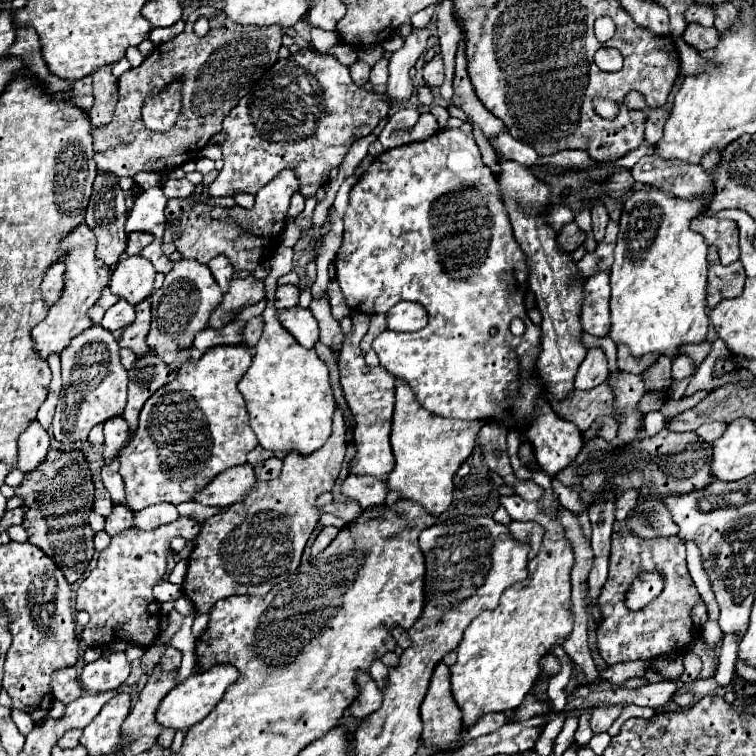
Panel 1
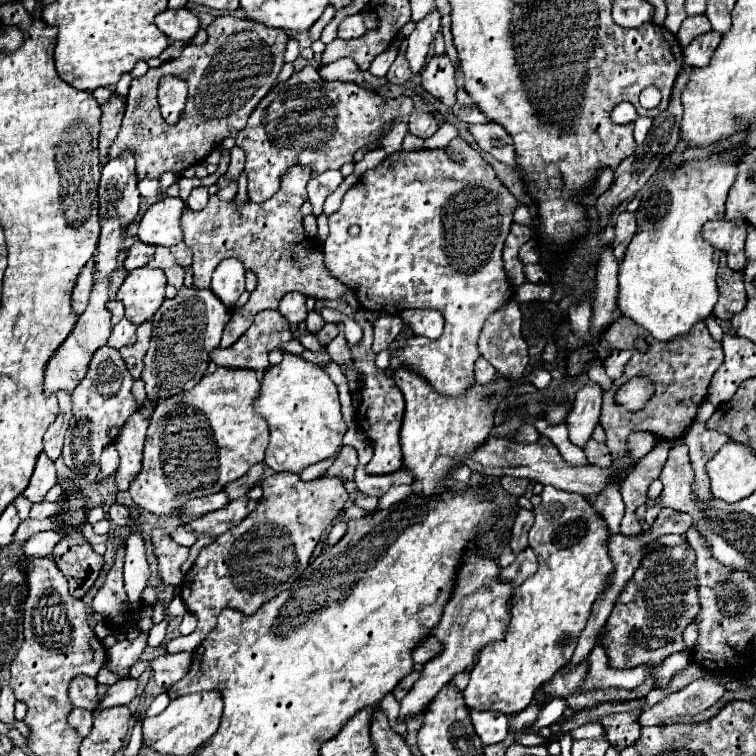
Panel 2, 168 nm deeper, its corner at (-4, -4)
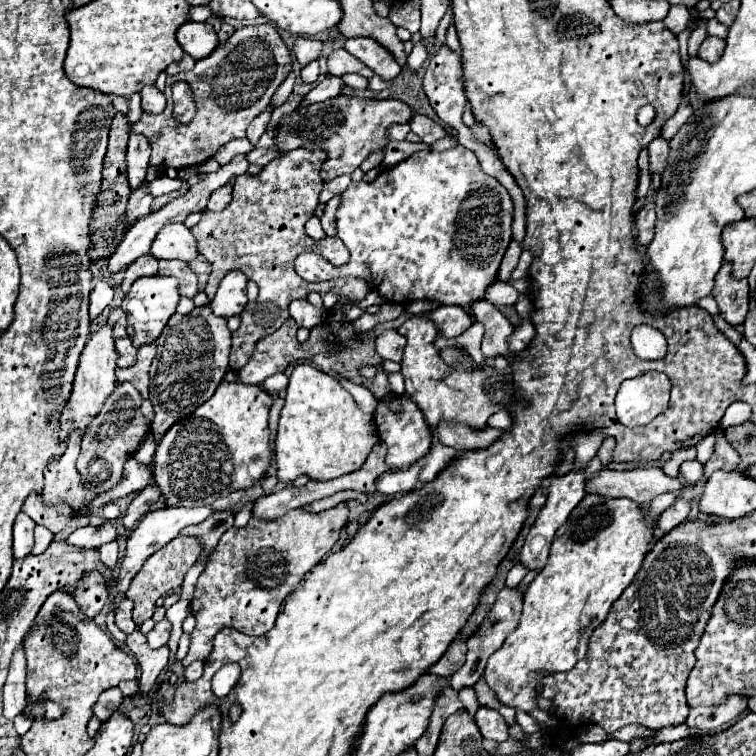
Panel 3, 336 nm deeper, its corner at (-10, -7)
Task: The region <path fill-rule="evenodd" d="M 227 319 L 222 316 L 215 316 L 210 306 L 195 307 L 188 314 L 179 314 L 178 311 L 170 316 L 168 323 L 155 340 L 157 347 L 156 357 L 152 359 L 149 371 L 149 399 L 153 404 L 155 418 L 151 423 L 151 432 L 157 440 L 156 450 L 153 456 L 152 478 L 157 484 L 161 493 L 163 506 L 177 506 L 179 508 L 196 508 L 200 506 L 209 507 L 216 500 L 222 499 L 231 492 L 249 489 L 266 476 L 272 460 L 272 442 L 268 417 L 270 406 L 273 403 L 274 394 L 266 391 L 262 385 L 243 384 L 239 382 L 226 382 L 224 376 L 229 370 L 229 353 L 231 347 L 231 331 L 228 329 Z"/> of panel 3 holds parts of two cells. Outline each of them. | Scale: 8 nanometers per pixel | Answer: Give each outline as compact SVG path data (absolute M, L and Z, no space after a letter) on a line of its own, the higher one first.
M208 305L195 307L188 314L177 311L155 340L157 352L149 371L149 399L155 413L151 432L157 441L174 423L192 415L197 406L206 403L224 379L229 370L231 347L231 331L226 321L222 316L215 316Z
M222 379L206 403L168 428L157 441L152 469L163 506L209 507L231 492L261 483L270 468L273 454L273 438L268 427L273 397L274 394L262 385Z

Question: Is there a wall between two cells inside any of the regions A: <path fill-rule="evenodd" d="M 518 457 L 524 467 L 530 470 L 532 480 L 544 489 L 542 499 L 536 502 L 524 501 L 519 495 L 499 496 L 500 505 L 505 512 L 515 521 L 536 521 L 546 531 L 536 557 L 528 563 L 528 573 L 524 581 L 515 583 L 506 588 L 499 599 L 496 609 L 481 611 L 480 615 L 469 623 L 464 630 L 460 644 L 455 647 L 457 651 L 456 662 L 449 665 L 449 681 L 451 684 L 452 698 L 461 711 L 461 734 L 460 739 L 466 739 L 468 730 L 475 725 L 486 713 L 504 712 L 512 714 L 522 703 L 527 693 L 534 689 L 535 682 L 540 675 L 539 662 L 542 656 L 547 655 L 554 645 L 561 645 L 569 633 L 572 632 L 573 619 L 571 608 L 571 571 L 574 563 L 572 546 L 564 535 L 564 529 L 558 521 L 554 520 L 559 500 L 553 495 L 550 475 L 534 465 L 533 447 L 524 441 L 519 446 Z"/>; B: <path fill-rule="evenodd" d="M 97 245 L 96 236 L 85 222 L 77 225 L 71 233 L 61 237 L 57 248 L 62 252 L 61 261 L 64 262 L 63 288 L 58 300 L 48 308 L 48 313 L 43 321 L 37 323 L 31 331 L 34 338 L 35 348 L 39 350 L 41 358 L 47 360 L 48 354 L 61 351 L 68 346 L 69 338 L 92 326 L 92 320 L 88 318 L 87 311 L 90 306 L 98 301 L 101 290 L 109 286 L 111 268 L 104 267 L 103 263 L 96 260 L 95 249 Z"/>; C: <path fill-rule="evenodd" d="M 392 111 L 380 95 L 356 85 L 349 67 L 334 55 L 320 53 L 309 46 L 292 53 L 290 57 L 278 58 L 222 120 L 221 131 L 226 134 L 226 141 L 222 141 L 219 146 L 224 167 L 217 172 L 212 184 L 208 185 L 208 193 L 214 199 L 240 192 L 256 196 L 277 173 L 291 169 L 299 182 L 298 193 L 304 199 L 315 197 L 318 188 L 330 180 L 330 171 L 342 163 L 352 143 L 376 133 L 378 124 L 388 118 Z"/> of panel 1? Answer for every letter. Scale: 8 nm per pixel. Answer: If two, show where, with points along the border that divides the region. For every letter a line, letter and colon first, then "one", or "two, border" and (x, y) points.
A: one
B: one
C: one

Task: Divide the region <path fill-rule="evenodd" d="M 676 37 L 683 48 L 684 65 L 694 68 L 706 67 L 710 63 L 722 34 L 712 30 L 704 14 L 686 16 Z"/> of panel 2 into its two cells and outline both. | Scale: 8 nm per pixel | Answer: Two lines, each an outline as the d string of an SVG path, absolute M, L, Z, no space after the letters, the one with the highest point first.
M705 14L686 16L676 37L681 48L687 48L688 45L691 45L691 41L693 41L694 38L708 33L710 30L712 30L712 27Z
M714 30L694 38L691 45L683 48L684 65L690 68L706 67L711 61L712 54L716 52L721 38L722 34Z

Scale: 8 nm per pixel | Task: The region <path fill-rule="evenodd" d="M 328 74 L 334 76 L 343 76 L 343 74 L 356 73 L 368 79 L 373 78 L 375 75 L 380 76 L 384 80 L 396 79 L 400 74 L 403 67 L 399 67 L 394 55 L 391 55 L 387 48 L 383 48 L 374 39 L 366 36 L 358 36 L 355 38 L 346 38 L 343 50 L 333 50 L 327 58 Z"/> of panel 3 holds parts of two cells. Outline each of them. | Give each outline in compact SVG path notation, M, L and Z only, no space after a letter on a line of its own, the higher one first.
M366 36L346 38L343 50L351 57L362 61L367 68L372 68L375 75L384 80L396 79L403 67L399 67L394 55L391 55L387 48L383 48L374 39Z
M333 50L327 58L328 74L343 76L343 74L356 73L371 79L375 76L372 68L367 68L362 61L351 57L345 50Z

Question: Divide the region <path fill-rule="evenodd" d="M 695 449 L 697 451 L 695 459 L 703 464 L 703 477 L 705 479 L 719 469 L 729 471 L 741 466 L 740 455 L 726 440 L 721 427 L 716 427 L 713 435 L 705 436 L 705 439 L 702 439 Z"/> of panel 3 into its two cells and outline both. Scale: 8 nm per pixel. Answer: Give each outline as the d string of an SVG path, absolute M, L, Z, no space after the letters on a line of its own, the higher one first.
M716 427L713 435L715 437L713 454L710 455L710 458L703 465L703 477L705 479L709 478L714 471L719 469L723 471L733 470L741 466L742 463L742 459L740 459L736 449L726 440L723 428Z
M714 435L705 436L705 439L702 439L701 442L696 445L695 449L697 451L697 456L695 459L700 461L704 465L705 462L710 458L710 455L713 454L715 445Z

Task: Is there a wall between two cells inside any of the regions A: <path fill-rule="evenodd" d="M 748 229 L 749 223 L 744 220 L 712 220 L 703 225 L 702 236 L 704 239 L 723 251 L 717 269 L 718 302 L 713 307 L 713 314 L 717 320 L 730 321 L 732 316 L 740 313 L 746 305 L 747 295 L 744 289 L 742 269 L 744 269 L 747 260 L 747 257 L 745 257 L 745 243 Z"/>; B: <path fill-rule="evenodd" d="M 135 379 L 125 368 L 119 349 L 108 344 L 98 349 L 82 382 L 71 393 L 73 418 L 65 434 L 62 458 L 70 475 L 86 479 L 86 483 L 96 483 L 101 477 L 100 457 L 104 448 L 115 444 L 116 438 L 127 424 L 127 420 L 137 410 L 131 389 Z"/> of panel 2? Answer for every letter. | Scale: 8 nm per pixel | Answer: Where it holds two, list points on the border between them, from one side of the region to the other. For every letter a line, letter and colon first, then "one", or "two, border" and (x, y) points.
A: two, border (724, 253), (727, 265), (741, 272)
B: one

